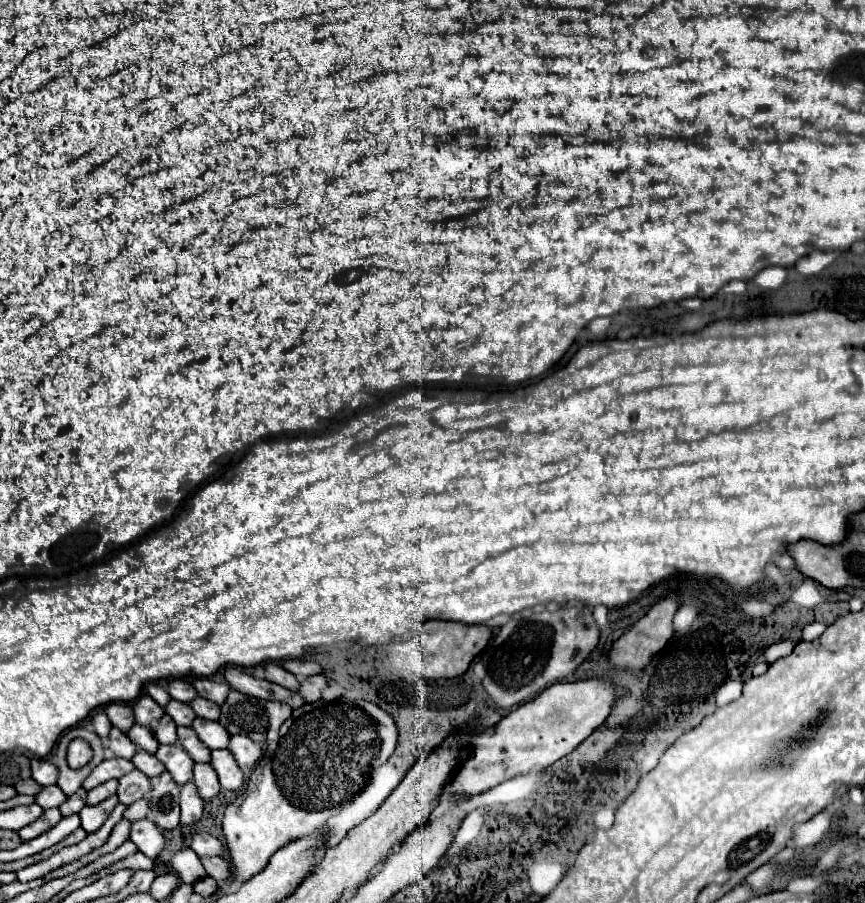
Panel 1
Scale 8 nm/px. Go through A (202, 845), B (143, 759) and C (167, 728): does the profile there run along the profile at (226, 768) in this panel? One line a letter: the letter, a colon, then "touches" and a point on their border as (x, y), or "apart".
A: apart
B: apart
C: apart

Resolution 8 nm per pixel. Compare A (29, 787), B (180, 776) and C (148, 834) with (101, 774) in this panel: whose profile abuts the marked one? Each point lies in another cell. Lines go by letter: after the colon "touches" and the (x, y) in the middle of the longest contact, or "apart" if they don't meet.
A: apart
B: apart
C: apart

